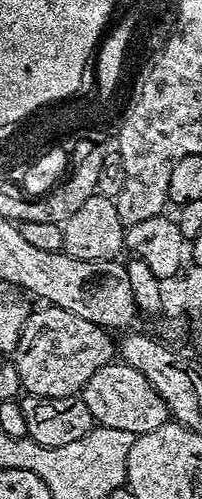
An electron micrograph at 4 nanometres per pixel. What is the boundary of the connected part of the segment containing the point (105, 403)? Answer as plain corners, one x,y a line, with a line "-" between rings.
112,361
101,365
89,381
85,381
81,398
89,409
92,420
100,427
125,429
130,435
153,433
161,425
169,422
169,412
161,393
145,381
145,373
137,373
128,363

